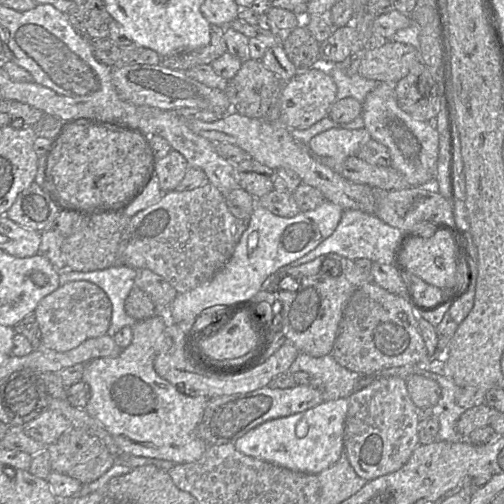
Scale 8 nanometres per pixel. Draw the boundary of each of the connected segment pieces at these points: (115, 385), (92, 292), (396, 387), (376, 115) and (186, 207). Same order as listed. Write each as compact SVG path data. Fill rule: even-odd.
M166 313L137 321L132 327L131 344L115 358L98 358L85 363L82 381L88 384L91 397L86 406L90 416L97 419L111 434L122 453L136 457L156 458L175 464L199 460L208 444L196 435L209 399L205 396L191 397L160 377L154 369L156 342L167 326L174 324Z
M88 281L68 282L44 297L36 307L35 318L42 345L56 352L67 352L84 341L107 334L112 317L112 304L105 292Z
M396 376L375 379L347 399L344 450L357 475L371 481L400 469L419 445L419 409L409 396L406 379Z
M378 83L362 103L361 116L364 128L369 132L371 139L387 147L391 158L391 167L404 175L409 186L433 183L439 152L439 134L433 121L416 119L398 106L394 84Z
M208 181L193 190L164 192L159 202L131 217L121 239L121 262L160 275L178 294L190 291L212 279L231 258L236 246L233 237L235 222L225 197Z

